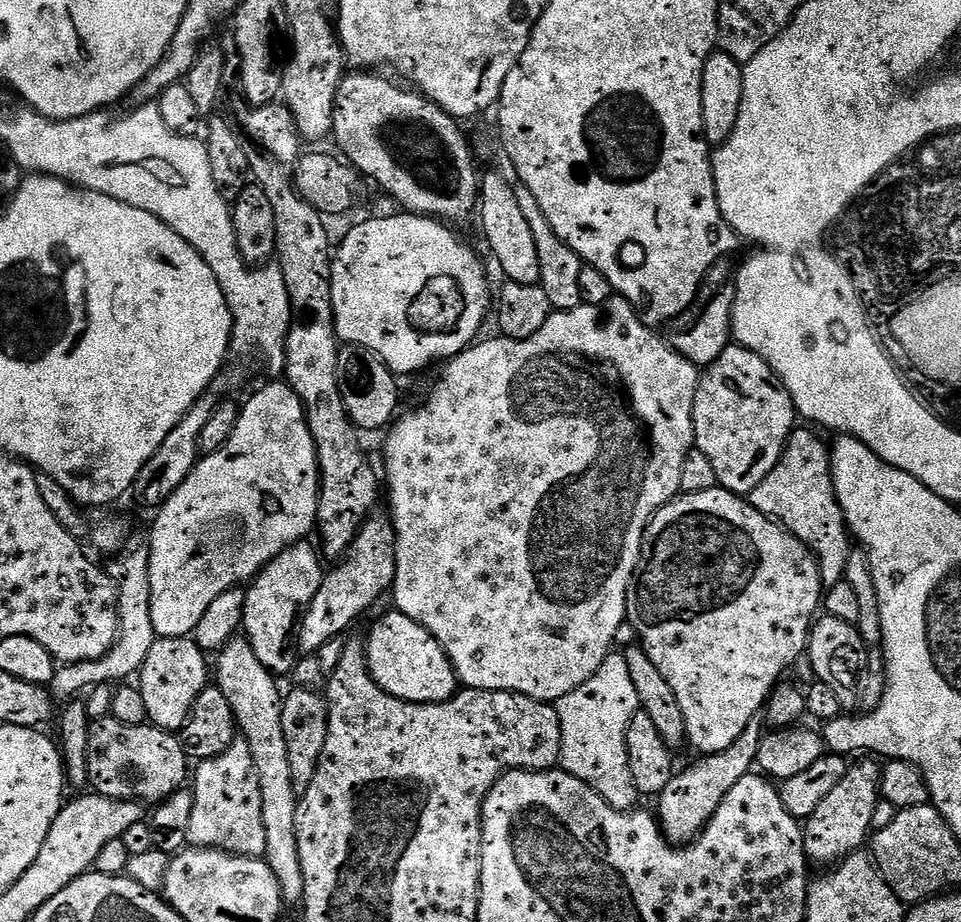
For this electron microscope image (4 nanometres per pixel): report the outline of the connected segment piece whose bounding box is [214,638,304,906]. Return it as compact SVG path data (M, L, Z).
M233 638L215 657L215 687L220 688L222 694L226 694L226 702L230 702L230 710L234 710L236 727L239 735L250 746L250 758L254 758L254 770L258 774L258 786L262 790L262 822L266 826L266 850L263 859L267 860L270 870L274 870L274 878L278 878L278 886L282 890L285 905L292 906L292 904L299 905L304 899L304 879L298 858L298 838L296 837L298 794L290 778L290 754L286 754L286 734L282 734L284 696L276 683L278 683L277 677L268 672L266 666L262 666L262 662L258 662L258 654L254 654L246 638Z

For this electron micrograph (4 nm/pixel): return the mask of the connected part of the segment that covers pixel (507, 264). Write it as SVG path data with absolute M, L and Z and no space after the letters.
M500 172L483 173L478 184L478 220L484 227L484 236L488 239L488 248L500 267L505 281L513 280L522 286L534 286L540 283L538 266L538 245L534 243L534 234L530 231L530 222L522 215L518 206L516 184L508 181Z

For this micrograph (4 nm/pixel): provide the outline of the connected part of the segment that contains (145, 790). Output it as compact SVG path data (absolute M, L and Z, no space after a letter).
M111 718L93 719L88 751L88 782L95 795L155 806L170 794L181 791L189 776L188 755L173 733L154 728L147 722L126 726Z

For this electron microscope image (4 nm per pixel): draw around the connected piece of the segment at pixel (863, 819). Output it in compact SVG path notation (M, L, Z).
M872 758L857 760L860 760L857 764L855 762L849 763L846 778L842 778L842 782L838 782L838 786L834 786L834 790L830 790L829 796L822 798L822 802L818 802L814 814L810 814L807 820L803 821L804 852L813 865L828 864L824 866L835 866L839 864L840 861L845 860L853 852L861 851L873 831L874 806L879 804L882 799L880 795L882 768L879 763L876 765L875 762L877 763L877 761Z

